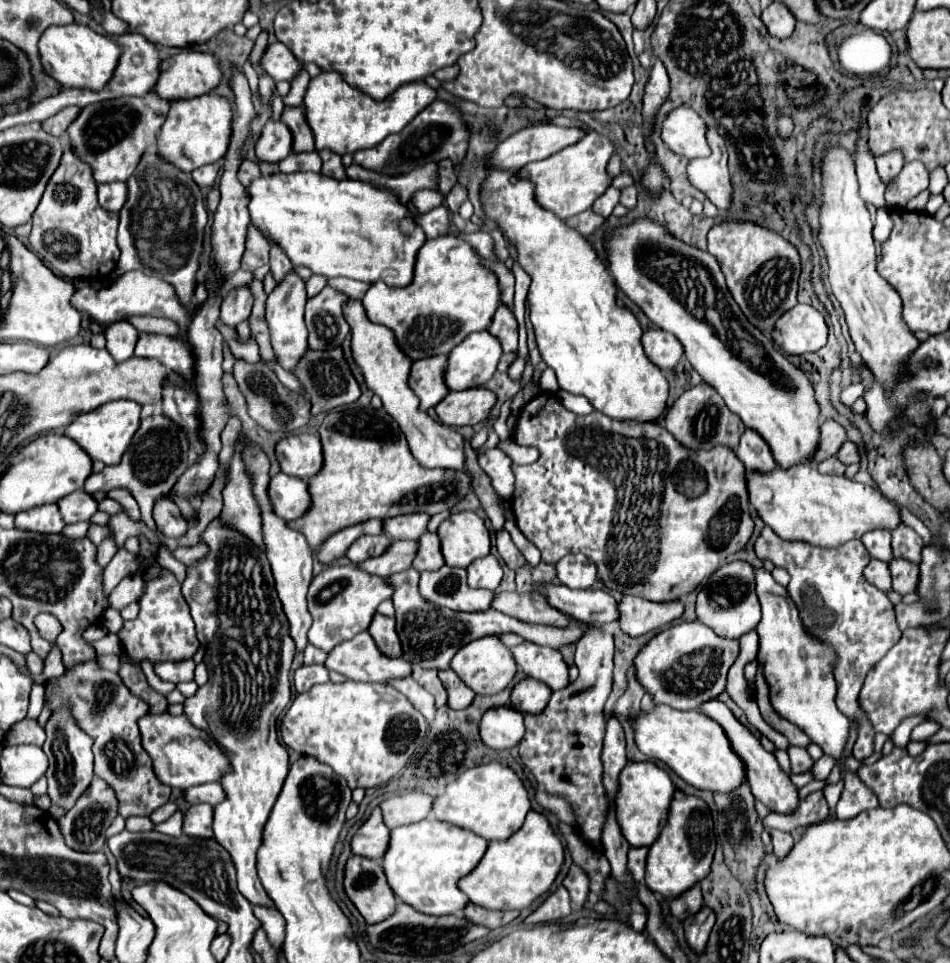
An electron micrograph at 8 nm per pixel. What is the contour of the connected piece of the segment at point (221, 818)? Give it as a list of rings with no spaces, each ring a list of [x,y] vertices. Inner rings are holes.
[[[220,520],[210,522],[202,540],[210,546],[210,554],[198,562],[194,568],[188,568],[188,576],[184,580],[184,598],[192,610],[192,618],[196,622],[198,640],[206,644],[204,662],[208,666],[208,684],[202,686],[192,698],[184,702],[184,714],[190,722],[204,732],[210,732],[218,746],[226,750],[226,756],[232,762],[234,772],[226,774],[220,782],[226,790],[226,800],[214,808],[214,838],[224,846],[232,862],[236,866],[238,890],[252,906],[274,908],[274,902],[262,888],[256,874],[256,852],[262,846],[262,830],[272,812],[272,806],[282,790],[282,784],[288,774],[288,752],[278,742],[276,722],[280,712],[290,704],[290,666],[294,660],[294,640],[290,638],[290,626],[286,614],[282,610],[280,598],[274,590],[274,578],[270,572],[268,558],[250,544],[238,532],[230,532],[220,526]],[[194,596],[204,596],[206,600],[198,600]]]

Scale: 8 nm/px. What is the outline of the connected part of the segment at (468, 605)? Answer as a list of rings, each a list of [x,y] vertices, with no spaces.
[[[444,566],[438,572],[420,574],[420,592],[426,600],[442,604],[450,610],[480,612],[488,610],[494,598],[492,590],[470,588],[468,572],[464,568]]]

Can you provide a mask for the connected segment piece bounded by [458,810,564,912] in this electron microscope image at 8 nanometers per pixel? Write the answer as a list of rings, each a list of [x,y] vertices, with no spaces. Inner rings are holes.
[[[530,810],[522,828],[508,840],[490,842],[484,858],[478,866],[458,882],[458,888],[468,896],[472,904],[488,910],[524,910],[536,898],[546,894],[560,872],[564,860],[564,848],[560,838],[550,828],[548,820]]]

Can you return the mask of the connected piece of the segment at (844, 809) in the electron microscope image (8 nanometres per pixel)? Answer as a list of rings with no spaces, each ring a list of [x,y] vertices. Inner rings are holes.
[[[854,772],[844,774],[844,792],[836,804],[836,816],[846,820],[846,818],[854,818],[864,810],[872,810],[876,806],[878,806],[878,798],[874,796],[874,792],[870,792],[870,788],[866,788]]]

